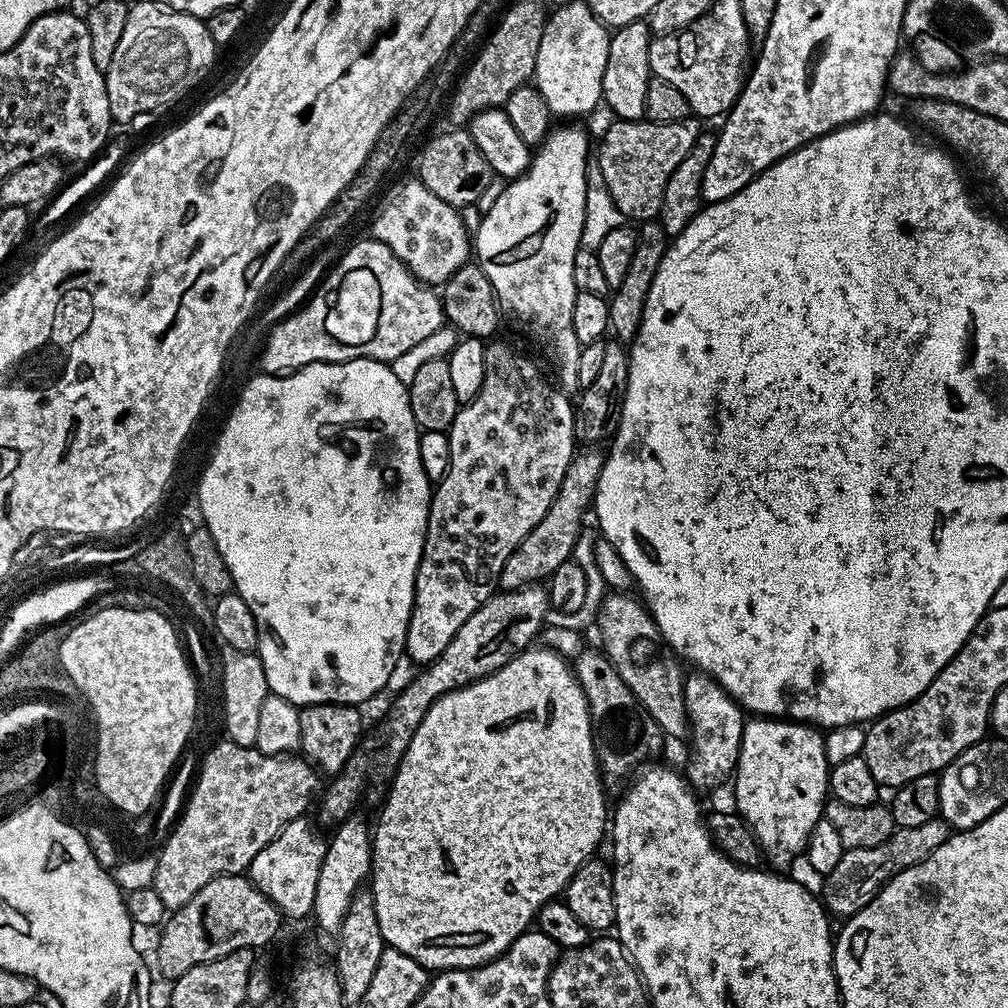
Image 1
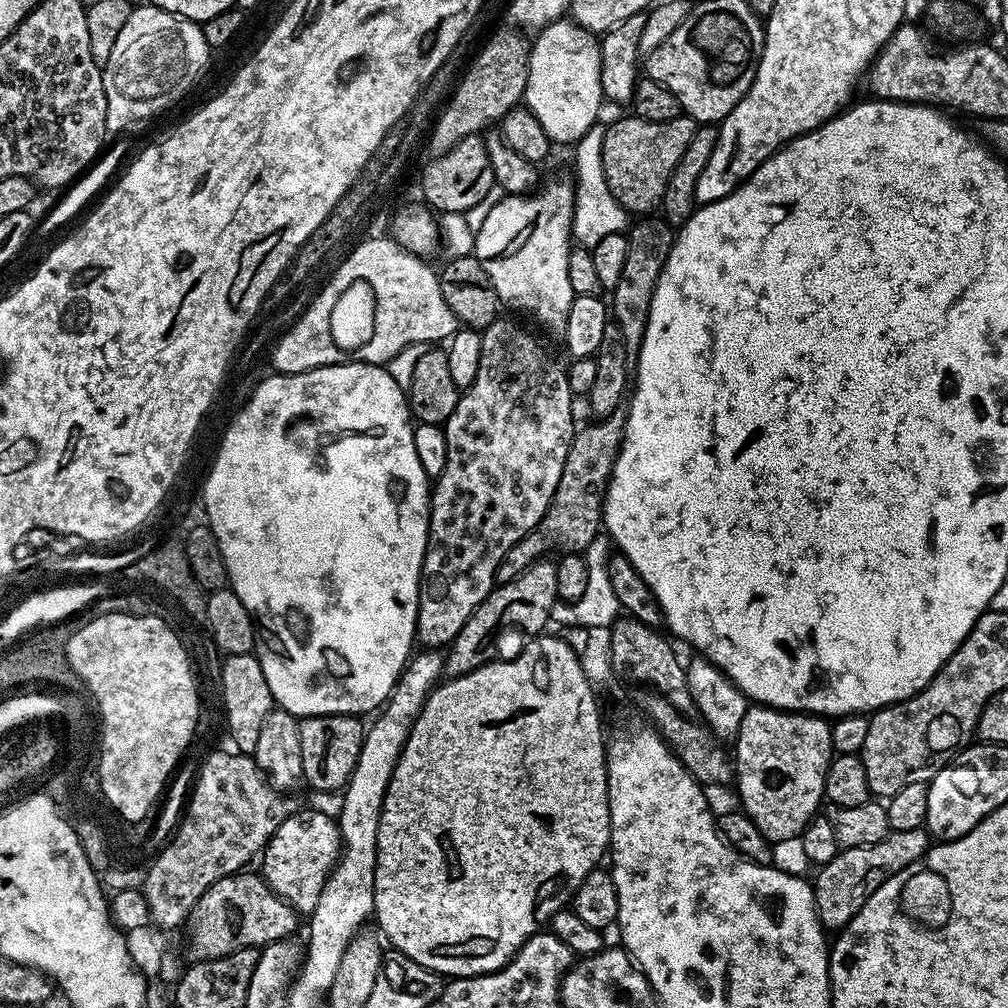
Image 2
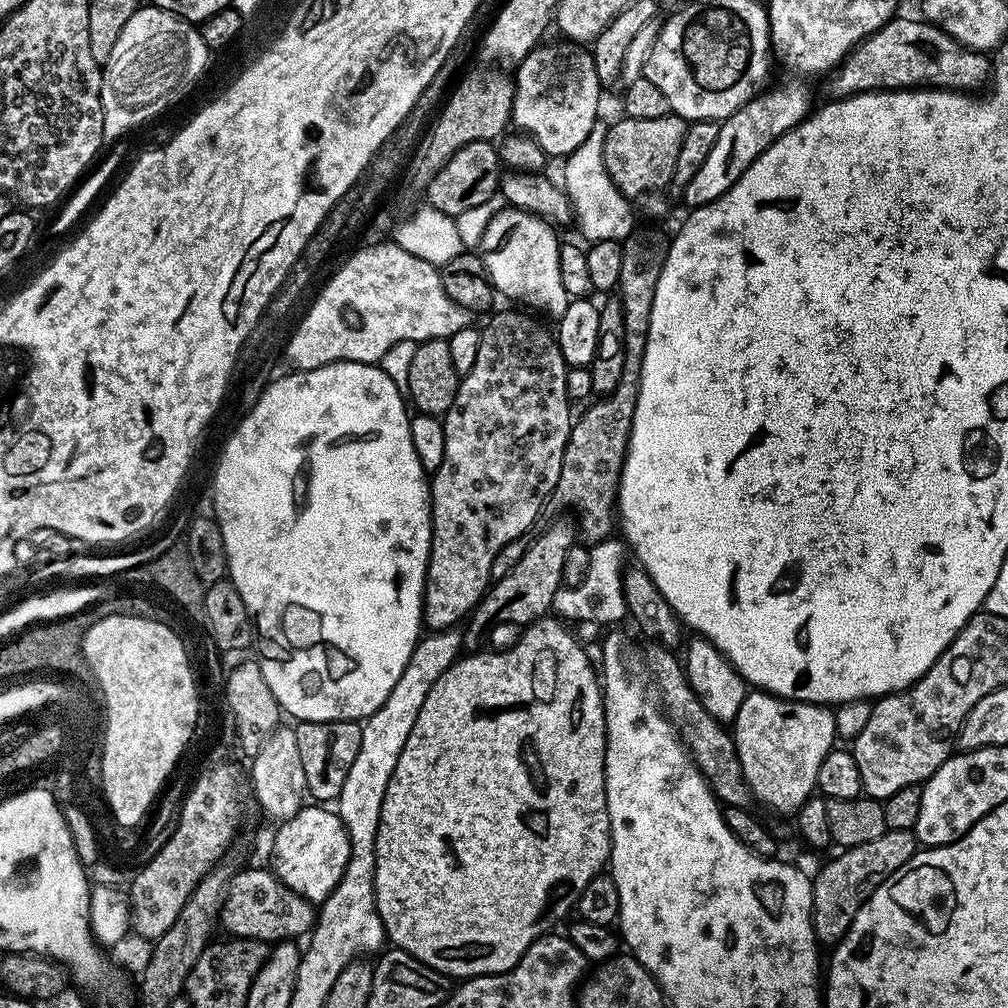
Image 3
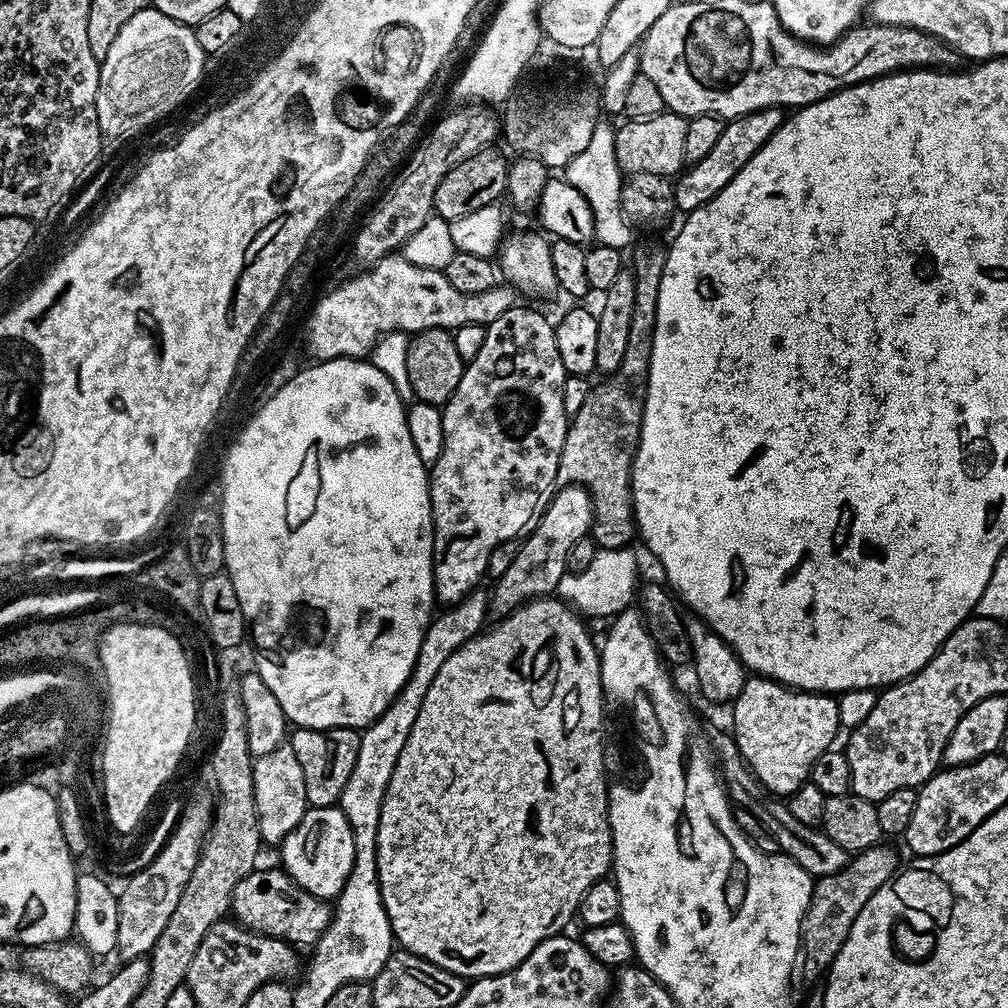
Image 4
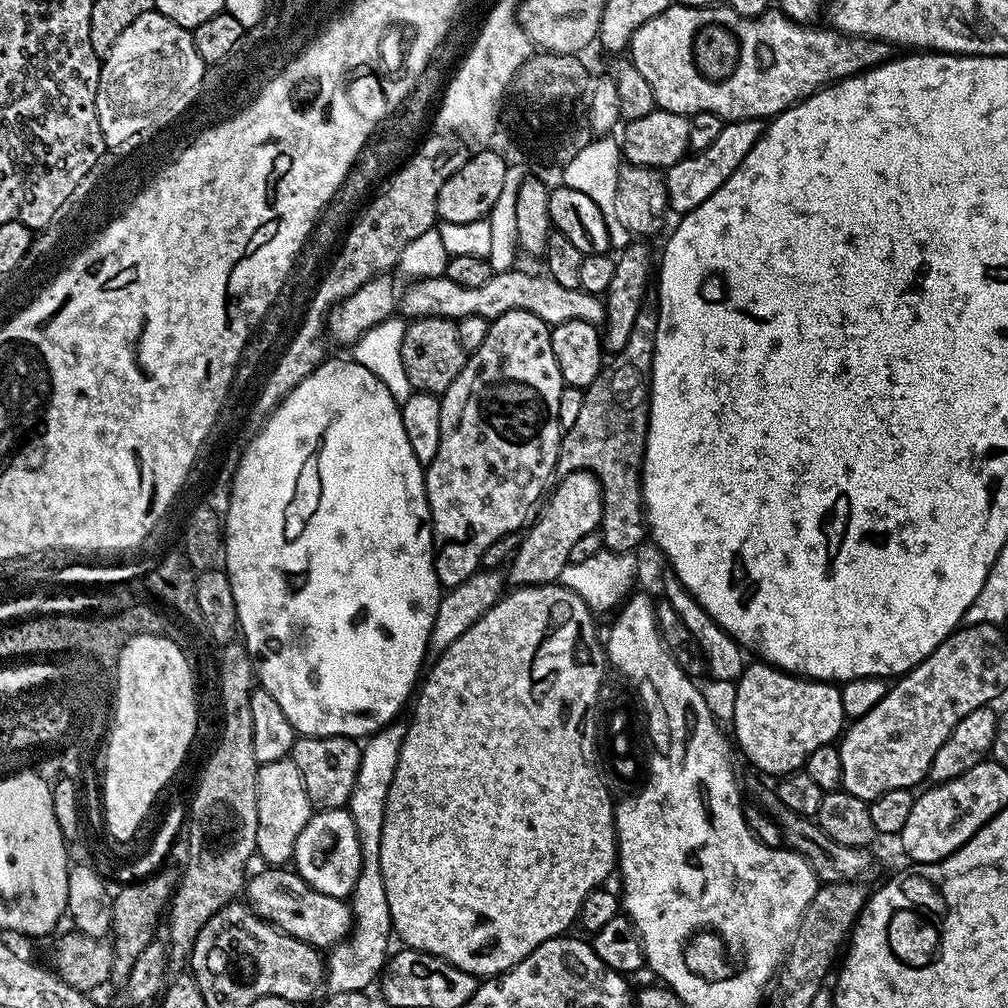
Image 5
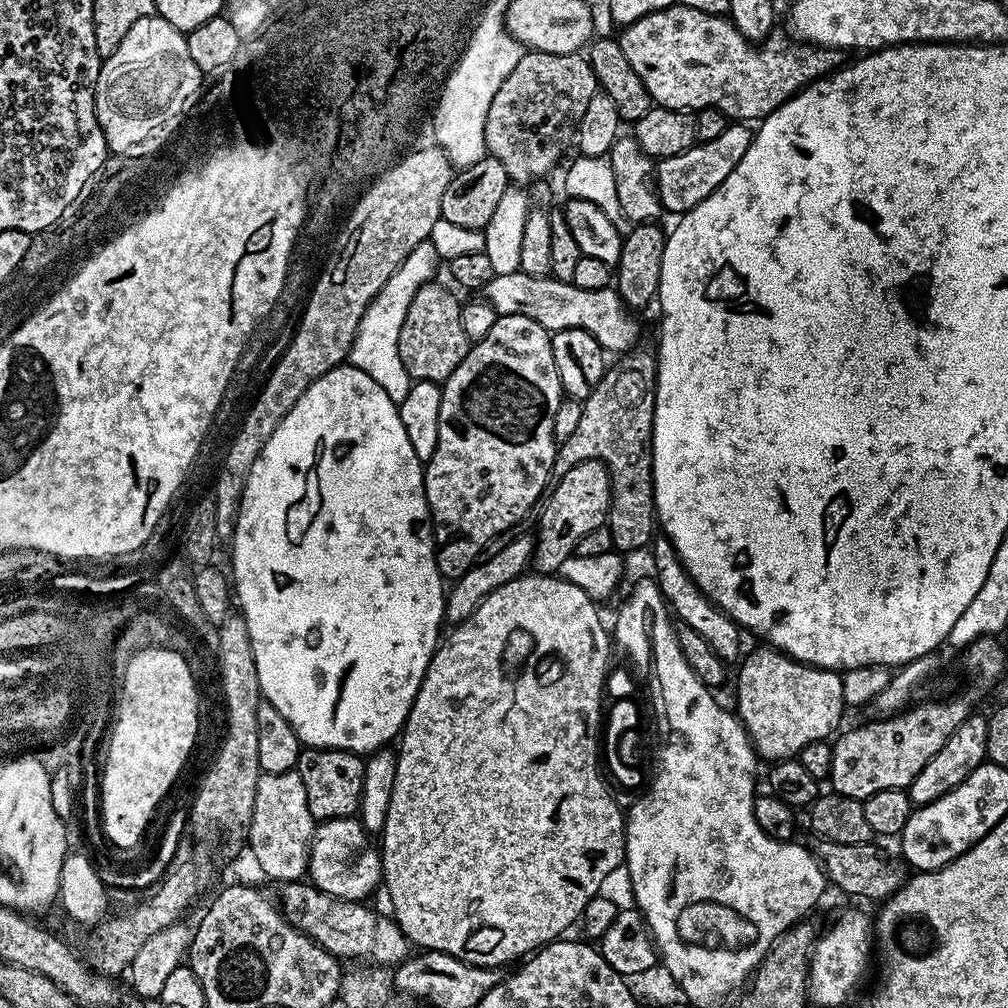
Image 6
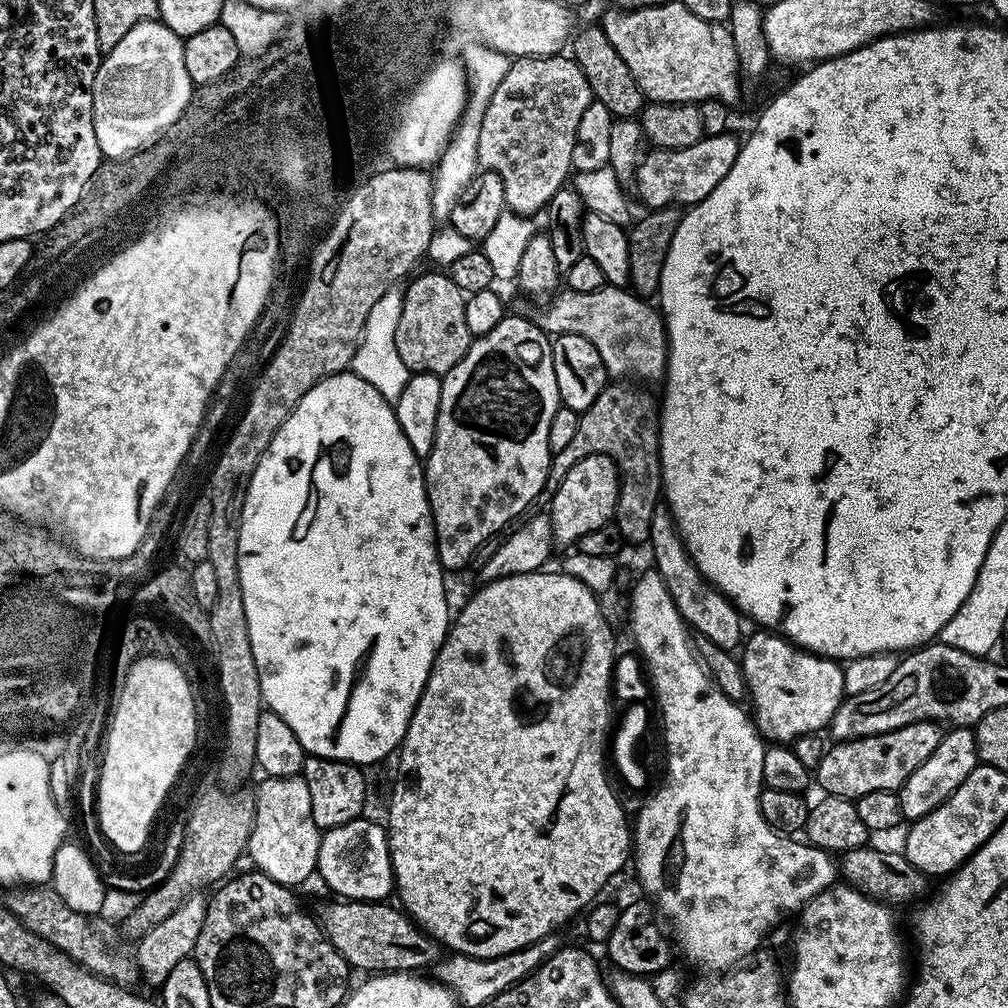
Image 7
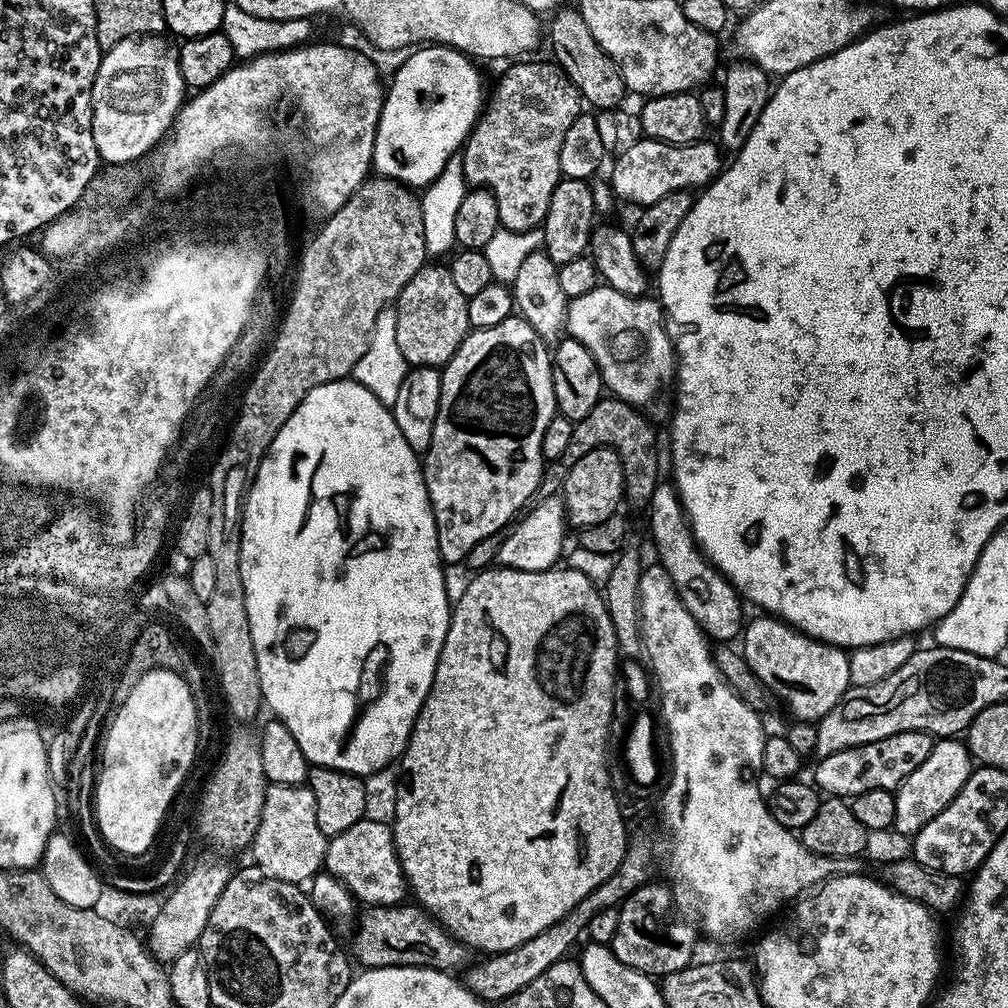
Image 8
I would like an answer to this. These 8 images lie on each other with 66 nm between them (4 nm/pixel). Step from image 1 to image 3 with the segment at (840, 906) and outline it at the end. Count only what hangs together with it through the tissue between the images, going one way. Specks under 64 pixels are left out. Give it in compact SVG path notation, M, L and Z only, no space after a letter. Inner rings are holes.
M891 830L882 834L882 838L874 838L874 842L862 842L862 846L845 848L812 880L812 929L816 932L816 939L821 945L835 946L848 932L852 920L858 910L874 894L878 886L890 874L894 874L908 859L918 851L918 841L912 832L893 832Z

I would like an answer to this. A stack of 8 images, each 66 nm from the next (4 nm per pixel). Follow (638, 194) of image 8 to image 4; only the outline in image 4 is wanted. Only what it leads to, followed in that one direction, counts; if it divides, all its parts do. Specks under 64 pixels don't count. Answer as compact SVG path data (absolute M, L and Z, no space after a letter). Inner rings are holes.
M765 108L763 112L751 112L727 121L722 130L722 138L718 138L714 150L710 150L710 154L706 154L702 162L679 173L674 184L676 208L687 214L698 206L710 203L720 193L722 186L726 186L734 178L734 174L738 174L738 170L742 170L742 166L746 166L746 162L754 158L757 150L777 132L785 119L785 113L781 109Z

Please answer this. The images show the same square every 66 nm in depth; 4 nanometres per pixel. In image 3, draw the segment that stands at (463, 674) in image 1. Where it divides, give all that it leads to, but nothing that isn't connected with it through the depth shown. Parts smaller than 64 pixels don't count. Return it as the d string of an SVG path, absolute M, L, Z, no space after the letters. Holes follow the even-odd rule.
M571 519L556 520L516 561L512 569L485 592L479 604L472 609L467 621L468 629L463 629L462 644L465 649L476 650L481 647L480 639L484 631L497 620L500 624L520 624L527 626L547 617L552 612L552 603L558 595L564 575L562 566L566 562L566 554L573 547L578 536L578 528ZM572 524L573 525L572 525ZM573 539L573 540L572 540ZM497 583L497 584L496 584ZM472 620L472 621L471 621Z

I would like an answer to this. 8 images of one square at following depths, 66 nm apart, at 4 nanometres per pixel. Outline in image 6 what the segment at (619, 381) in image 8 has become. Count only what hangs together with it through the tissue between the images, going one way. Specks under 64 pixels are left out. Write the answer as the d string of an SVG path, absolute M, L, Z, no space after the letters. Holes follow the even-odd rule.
M517 271L510 274L498 274L492 281L482 290L483 299L492 305L497 316L525 316L526 318L534 318L534 322L538 322L549 333L561 332L562 330L570 330L577 328L578 330L586 330L604 347L605 353L623 354L635 347L640 336L640 328L636 325L633 313L627 304L622 302L622 298L616 293L615 287L609 286L602 290L582 290L573 284L567 284L561 280L552 279L551 275L547 276L531 276L525 272Z

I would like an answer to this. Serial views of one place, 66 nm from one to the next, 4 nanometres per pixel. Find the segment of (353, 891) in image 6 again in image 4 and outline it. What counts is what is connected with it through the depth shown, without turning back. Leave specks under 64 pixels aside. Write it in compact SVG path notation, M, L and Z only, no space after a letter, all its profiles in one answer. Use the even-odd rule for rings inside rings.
M338 806L309 807L302 822L298 822L298 826L286 834L278 852L281 860L279 863L294 883L320 900L332 902L340 895L342 886L346 886L354 866L354 834L346 814Z

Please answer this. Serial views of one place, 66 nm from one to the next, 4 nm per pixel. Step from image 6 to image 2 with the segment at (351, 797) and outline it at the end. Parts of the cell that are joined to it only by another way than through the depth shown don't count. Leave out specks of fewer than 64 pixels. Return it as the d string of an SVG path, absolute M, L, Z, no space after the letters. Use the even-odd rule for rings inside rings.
M326 714L325 716L305 716L298 726L298 743L302 745L303 783L309 784L316 792L336 792L347 788L348 779L352 776L354 766L358 762L358 754L362 754L362 742L366 724L361 717L346 714Z

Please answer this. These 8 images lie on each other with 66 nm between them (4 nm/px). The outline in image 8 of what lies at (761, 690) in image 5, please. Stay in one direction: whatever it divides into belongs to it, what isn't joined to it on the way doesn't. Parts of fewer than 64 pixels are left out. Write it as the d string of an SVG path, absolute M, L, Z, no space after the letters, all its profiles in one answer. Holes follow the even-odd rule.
M756 614L742 629L742 651L750 670L762 678L777 701L785 704L796 720L818 722L844 697L850 687L848 652L799 632L791 624L771 614Z

